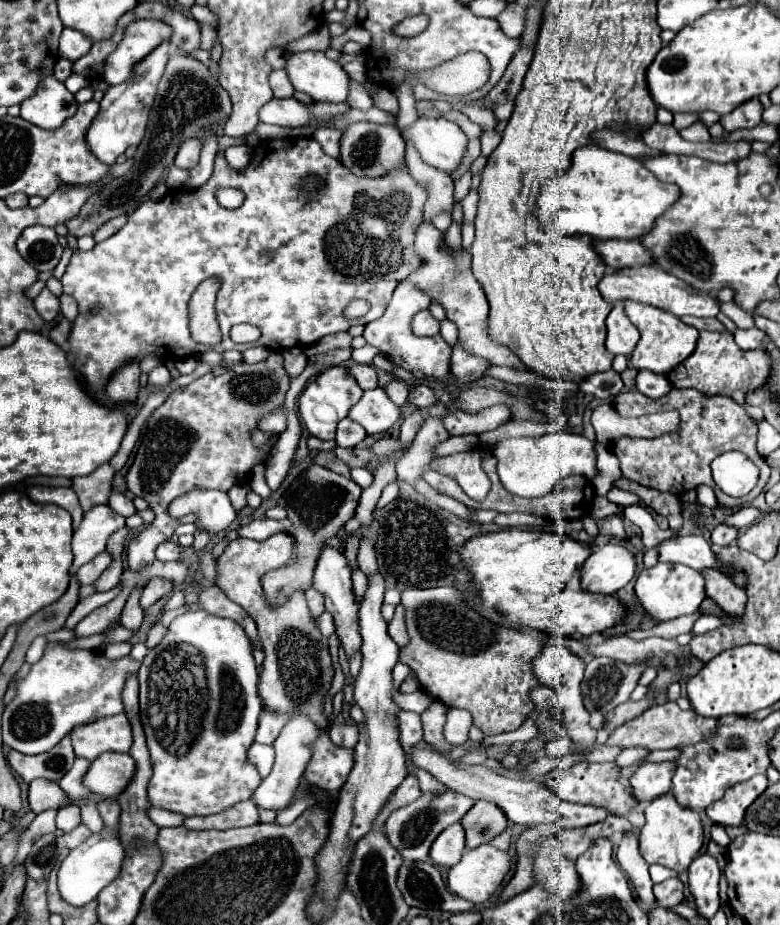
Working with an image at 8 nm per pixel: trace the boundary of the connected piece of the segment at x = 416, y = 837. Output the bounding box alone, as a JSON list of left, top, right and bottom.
[385,792,475,860]

